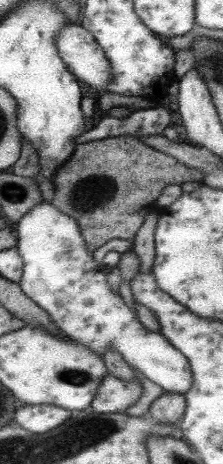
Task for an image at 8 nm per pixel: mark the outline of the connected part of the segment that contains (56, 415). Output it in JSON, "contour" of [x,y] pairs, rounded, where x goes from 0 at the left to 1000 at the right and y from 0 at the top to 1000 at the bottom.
{"contour":[[[224,871],[108,873],[72,886],[72,912],[143,933],[206,933],[314,903],[314,890]]]}

